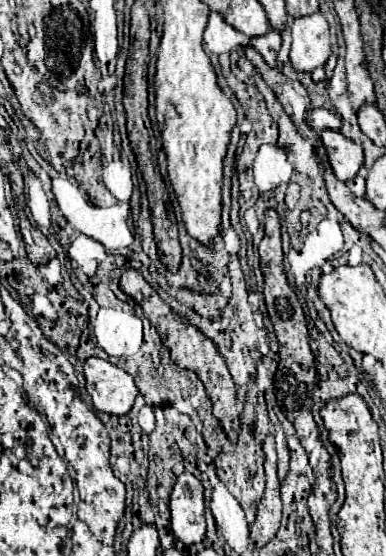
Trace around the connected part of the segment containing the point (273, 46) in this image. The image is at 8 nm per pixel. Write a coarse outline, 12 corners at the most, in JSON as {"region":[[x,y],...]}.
{"region":[[270,29],[250,39],[270,67],[278,67],[280,33]]}

